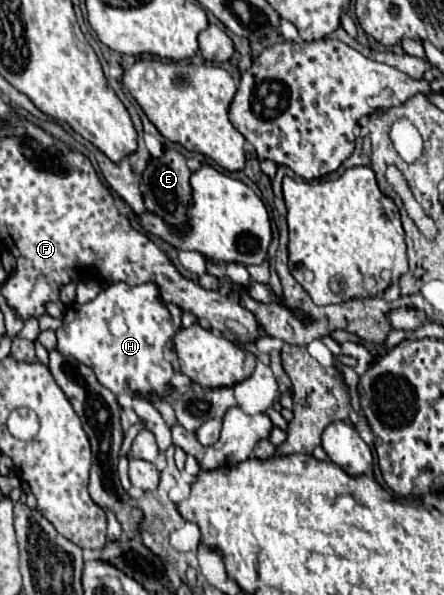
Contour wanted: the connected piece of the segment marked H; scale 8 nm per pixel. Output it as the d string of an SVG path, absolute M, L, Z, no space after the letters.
M117 282L107 286L95 300L73 304L65 310L63 326L57 330L57 350L87 364L97 380L115 396L137 394L151 400L151 392L157 392L163 400L169 400L175 370L163 358L163 348L179 328L181 308L165 304L157 284L127 286L125 282Z

